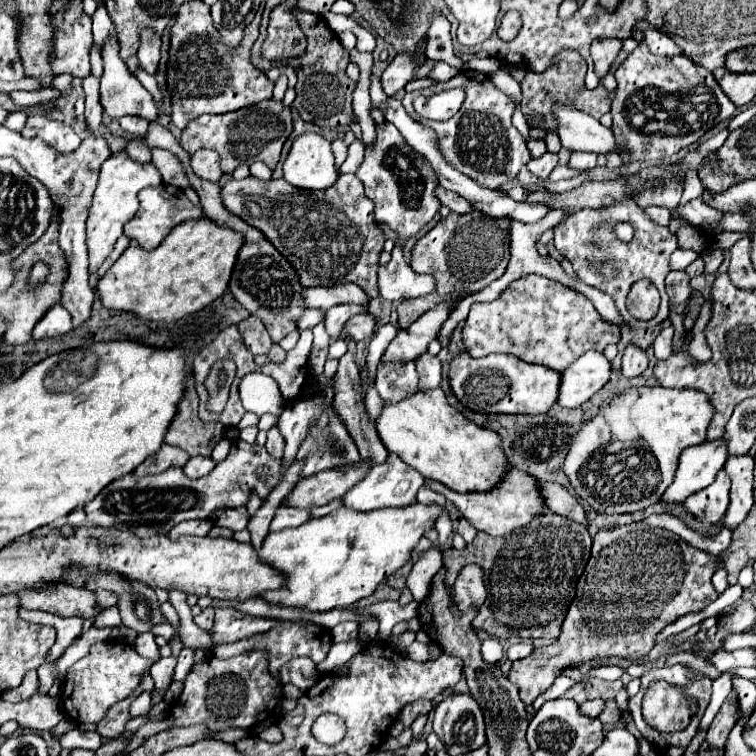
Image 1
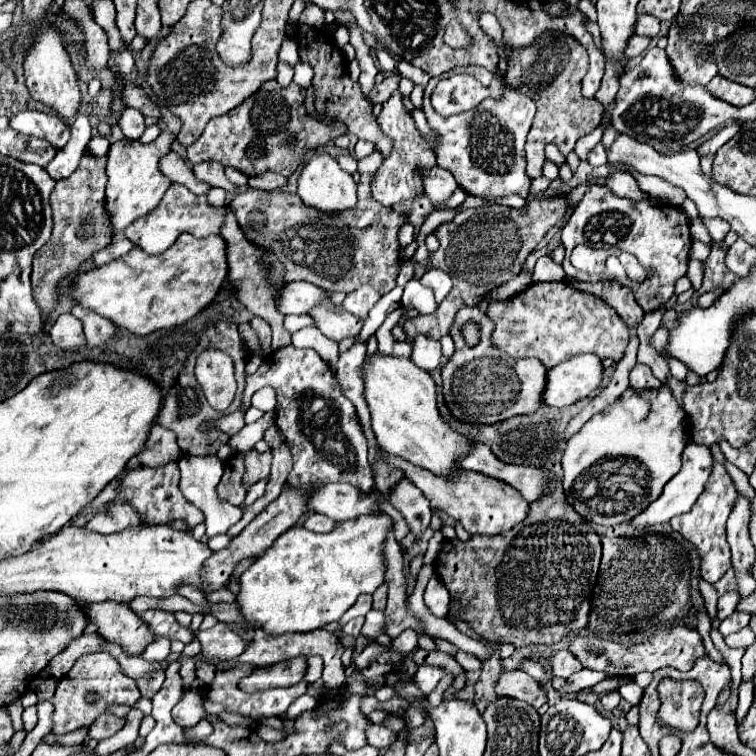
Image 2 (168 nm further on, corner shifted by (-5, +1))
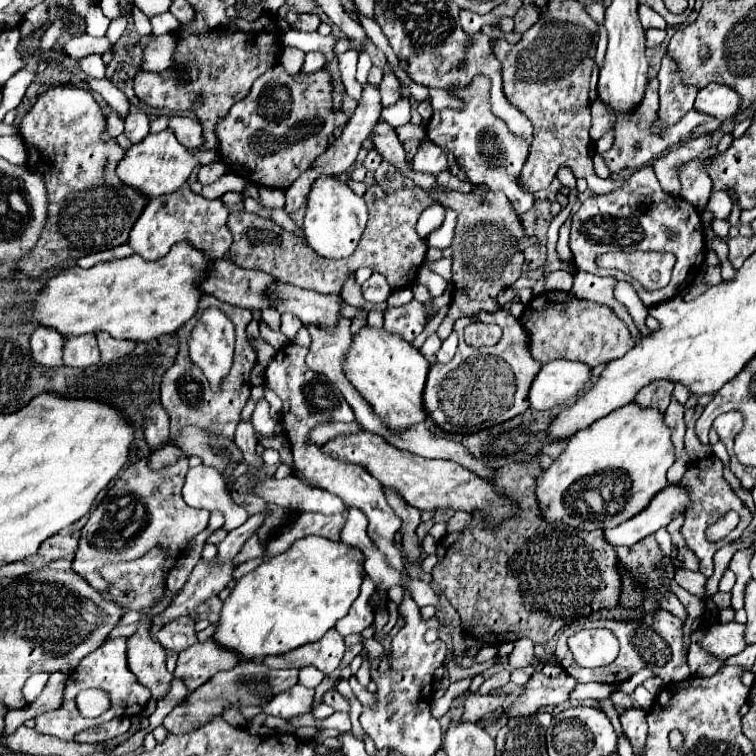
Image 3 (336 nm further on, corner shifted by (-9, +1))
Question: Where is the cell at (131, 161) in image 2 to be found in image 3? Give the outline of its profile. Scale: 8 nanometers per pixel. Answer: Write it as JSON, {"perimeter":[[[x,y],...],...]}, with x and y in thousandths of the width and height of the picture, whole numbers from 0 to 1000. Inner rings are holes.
{"perimeter":[[[214,172],[209,177],[196,177],[196,183],[190,188],[172,193],[164,201],[164,209],[159,212],[153,230],[167,246],[172,246],[175,251],[183,251],[188,259],[193,259],[193,265],[201,265],[201,262],[225,257],[225,254],[235,251],[241,243],[246,243],[246,238],[259,217],[278,217],[283,212],[288,212],[288,204],[283,198],[280,201],[278,198],[275,201],[267,201],[267,198],[251,201],[233,185],[228,172]]]}

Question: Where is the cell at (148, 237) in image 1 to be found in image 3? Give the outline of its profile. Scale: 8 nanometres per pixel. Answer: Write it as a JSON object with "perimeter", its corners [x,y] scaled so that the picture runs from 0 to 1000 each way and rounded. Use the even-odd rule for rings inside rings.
{"perimeter":[[[251,246],[235,249],[230,257],[220,257],[212,262],[204,262],[190,275],[188,286],[180,291],[169,323],[177,328],[180,336],[185,336],[193,344],[209,344],[214,341],[233,320],[257,320],[257,325],[272,336],[278,336],[283,344],[294,341],[304,331],[304,320],[310,317],[304,310],[304,302],[299,299],[302,275],[286,262],[275,265],[251,251]]]}

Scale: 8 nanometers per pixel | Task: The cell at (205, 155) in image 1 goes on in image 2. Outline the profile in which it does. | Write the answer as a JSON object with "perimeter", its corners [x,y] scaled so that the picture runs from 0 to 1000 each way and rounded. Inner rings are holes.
{"perimeter":[[[267,214],[267,217],[259,217],[254,225],[262,238],[275,241],[278,246],[296,249],[299,254],[315,254],[315,246],[299,235],[296,220],[291,214]]]}

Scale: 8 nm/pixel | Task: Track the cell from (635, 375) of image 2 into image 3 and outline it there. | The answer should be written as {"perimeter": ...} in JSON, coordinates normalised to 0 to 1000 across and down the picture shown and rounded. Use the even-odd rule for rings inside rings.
{"perimeter":[[[881,503],[860,505],[852,511],[852,516],[844,516],[839,532],[844,532],[847,537],[865,537],[865,540],[873,540],[878,545],[886,534],[889,513],[892,513],[889,505],[881,505]]]}

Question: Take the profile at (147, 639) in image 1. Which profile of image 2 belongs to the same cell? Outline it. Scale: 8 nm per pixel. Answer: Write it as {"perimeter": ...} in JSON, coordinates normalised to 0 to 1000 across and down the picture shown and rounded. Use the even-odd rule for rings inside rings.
{"perimeter":[[[135,944],[116,966],[116,974],[124,979],[138,979],[151,974],[156,966],[161,966],[164,960],[164,950],[156,950],[151,944]]]}

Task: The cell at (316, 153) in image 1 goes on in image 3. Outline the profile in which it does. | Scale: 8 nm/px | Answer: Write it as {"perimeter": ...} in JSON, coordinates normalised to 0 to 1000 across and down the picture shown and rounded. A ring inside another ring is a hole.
{"perimeter":[[[426,230],[421,235],[407,257],[407,270],[405,270],[405,286],[402,286],[402,310],[407,323],[431,341],[455,341],[463,339],[484,302],[487,291],[487,272],[479,259],[468,257],[463,246],[442,233]]]}

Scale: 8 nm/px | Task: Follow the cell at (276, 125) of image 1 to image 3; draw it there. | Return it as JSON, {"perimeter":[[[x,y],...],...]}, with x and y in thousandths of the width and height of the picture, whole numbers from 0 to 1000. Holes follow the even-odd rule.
{"perimeter":[[[368,85],[365,90],[360,90],[360,93],[354,93],[352,98],[347,98],[347,101],[333,111],[331,124],[328,124],[320,135],[312,135],[312,138],[304,143],[304,148],[299,151],[299,156],[291,156],[291,159],[288,159],[286,183],[288,183],[288,206],[291,206],[291,212],[302,220],[304,228],[310,228],[310,230],[315,230],[315,233],[320,233],[320,235],[325,235],[325,238],[341,243],[341,246],[381,249],[381,246],[384,246],[402,225],[407,225],[410,217],[434,196],[434,183],[439,180],[439,175],[442,175],[442,169],[444,169],[444,161],[442,161],[444,153],[442,153],[442,148],[439,148],[437,122],[439,122],[439,111],[437,111],[437,98],[434,98],[431,93],[421,93],[421,95],[415,95],[415,98],[399,98],[399,101],[384,101],[384,98],[378,98],[378,93],[376,93],[370,85]]]}

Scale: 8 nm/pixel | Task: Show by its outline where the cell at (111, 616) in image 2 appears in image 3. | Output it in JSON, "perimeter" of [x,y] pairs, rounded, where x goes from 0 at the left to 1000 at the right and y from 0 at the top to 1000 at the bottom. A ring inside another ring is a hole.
{"perimeter":[[[188,815],[177,841],[167,844],[167,865],[172,889],[177,889],[183,902],[198,910],[201,921],[209,926],[222,915],[228,892],[220,886],[222,862],[214,860],[212,849],[201,844],[198,831],[201,820],[196,815]]]}

